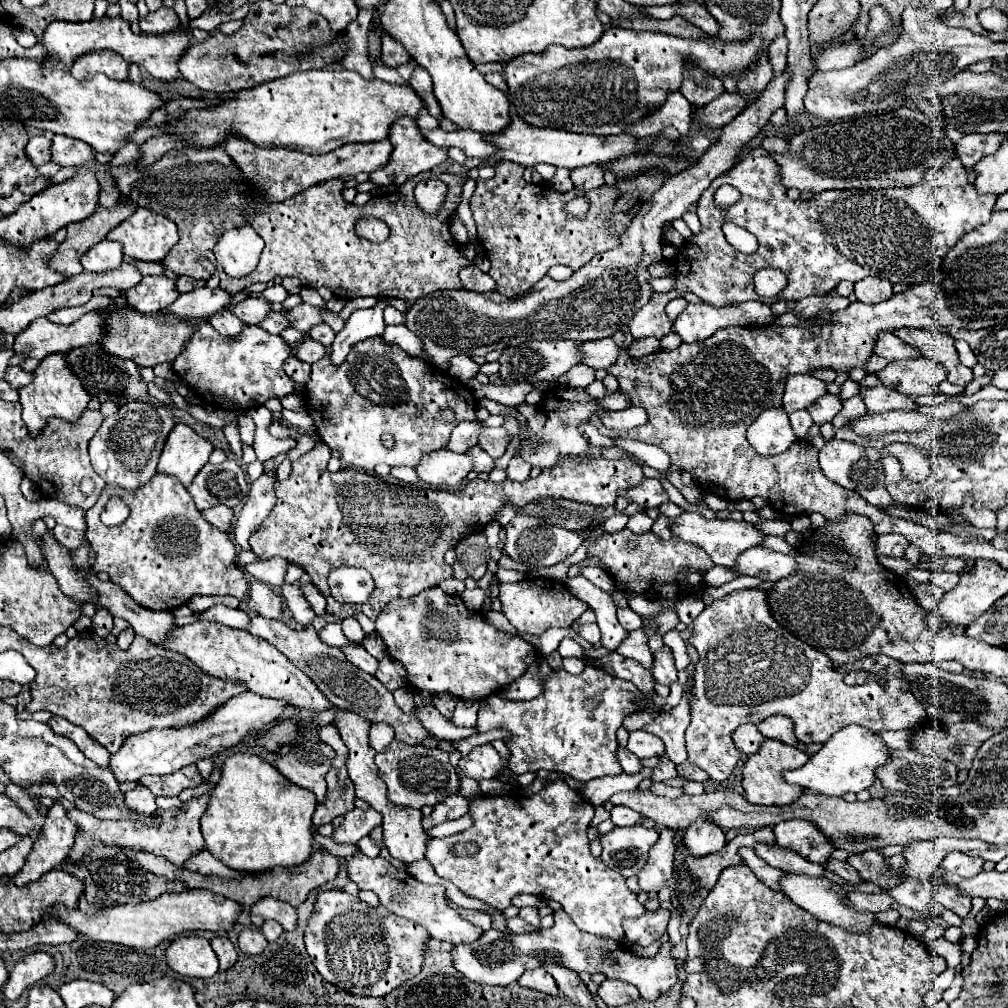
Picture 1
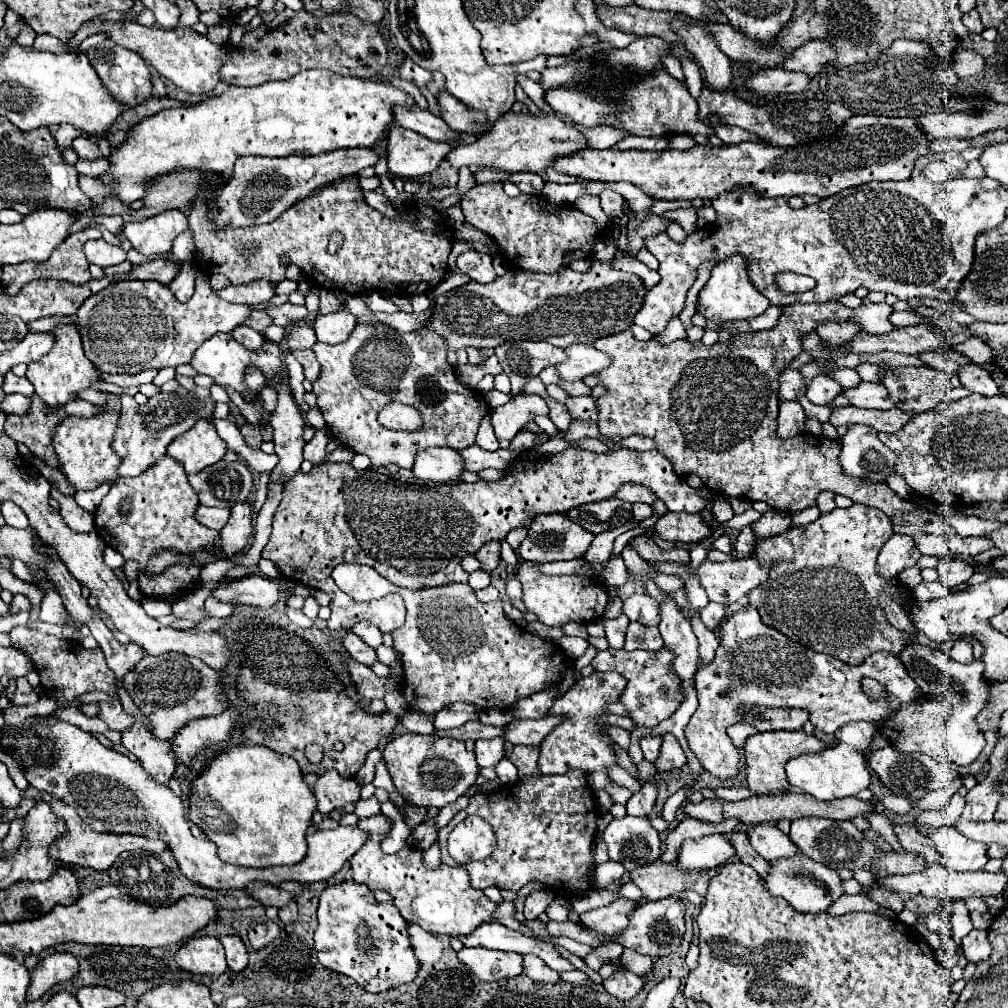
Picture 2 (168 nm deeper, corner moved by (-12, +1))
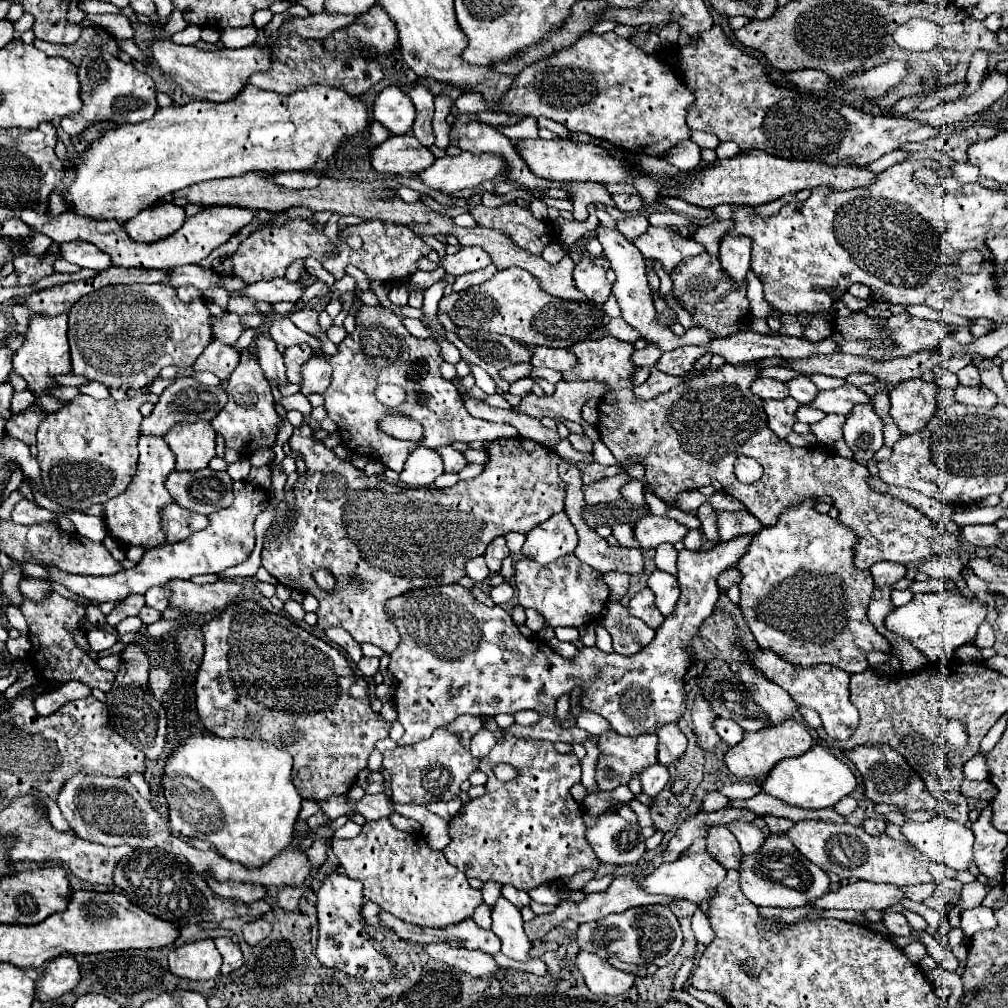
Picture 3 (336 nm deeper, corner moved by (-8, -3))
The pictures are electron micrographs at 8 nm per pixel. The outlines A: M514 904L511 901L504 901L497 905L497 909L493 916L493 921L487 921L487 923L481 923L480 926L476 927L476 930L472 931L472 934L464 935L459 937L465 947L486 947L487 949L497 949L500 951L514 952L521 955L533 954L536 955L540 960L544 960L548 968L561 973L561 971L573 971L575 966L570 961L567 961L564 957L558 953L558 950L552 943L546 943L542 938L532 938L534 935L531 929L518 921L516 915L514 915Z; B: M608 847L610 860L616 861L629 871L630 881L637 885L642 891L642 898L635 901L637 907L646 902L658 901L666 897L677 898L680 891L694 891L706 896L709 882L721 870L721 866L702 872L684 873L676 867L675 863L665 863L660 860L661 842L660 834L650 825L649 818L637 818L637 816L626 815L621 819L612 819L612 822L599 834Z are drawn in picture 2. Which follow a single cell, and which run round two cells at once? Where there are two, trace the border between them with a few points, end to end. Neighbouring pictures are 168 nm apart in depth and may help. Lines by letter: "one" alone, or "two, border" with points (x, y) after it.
A: two, border (494, 919), (513, 930), (518, 930), (531, 937)
B: two, border (659, 860), (649, 862), (630, 872)

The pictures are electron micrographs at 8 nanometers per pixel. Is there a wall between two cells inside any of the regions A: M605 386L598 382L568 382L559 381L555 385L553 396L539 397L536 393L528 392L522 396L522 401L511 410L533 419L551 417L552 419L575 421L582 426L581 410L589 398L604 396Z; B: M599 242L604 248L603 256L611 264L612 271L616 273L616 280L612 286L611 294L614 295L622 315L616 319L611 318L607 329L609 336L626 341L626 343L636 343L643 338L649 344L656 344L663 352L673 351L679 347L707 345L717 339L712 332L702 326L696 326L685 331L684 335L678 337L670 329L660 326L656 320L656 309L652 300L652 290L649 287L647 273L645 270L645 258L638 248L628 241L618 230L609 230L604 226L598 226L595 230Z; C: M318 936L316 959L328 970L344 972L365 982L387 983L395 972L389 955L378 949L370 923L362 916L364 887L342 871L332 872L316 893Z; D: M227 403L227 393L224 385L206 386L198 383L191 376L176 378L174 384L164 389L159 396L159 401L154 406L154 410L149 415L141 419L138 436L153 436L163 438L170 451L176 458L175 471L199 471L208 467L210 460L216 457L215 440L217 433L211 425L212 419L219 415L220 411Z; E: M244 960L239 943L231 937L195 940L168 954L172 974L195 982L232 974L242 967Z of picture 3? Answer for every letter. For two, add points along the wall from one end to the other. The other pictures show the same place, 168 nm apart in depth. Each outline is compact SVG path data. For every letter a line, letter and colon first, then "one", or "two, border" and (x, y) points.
A: one
B: two, border (621, 315), (626, 322), (639, 332), (641, 337)
C: one
D: two, border (210, 422), (204, 420), (178, 422), (162, 437)
E: two, border (213, 939), (222, 959), (221, 973)

